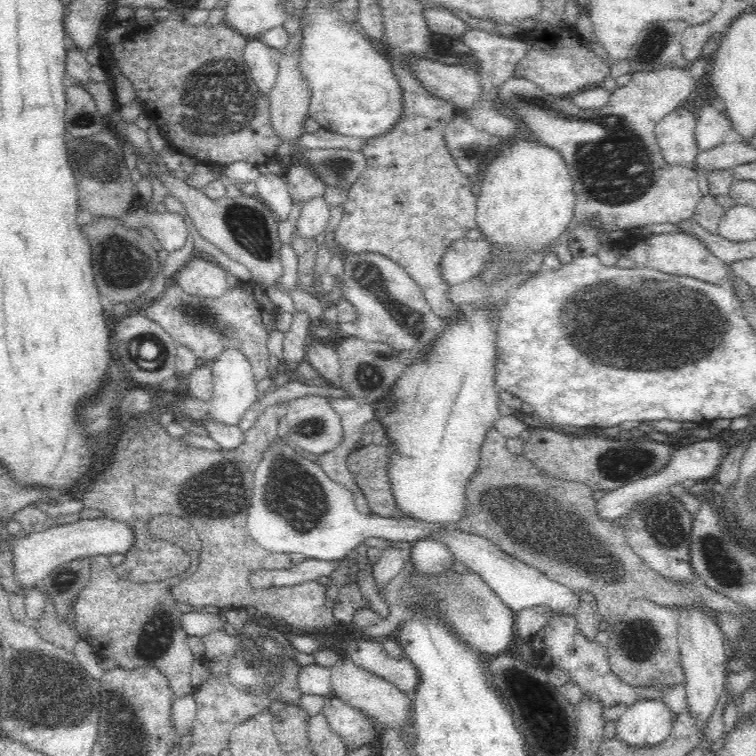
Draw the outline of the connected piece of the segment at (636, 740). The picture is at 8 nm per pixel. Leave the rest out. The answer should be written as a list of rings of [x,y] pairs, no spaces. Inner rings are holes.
[[[642,698],[626,708],[626,712],[616,720],[618,740],[630,746],[656,746],[664,742],[674,730],[672,722],[676,714],[656,698]]]

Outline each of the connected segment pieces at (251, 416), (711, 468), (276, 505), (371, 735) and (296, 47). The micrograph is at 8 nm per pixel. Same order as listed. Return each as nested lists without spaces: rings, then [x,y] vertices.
[[[288,382],[286,386],[278,386],[274,392],[266,392],[266,398],[262,402],[256,402],[254,406],[250,406],[244,416],[240,418],[240,422],[236,424],[240,432],[246,432],[248,428],[254,426],[256,418],[260,414],[264,414],[264,410],[268,406],[280,406],[280,404],[290,404],[296,398],[304,398],[304,396],[320,396],[320,398],[348,398],[344,390],[340,388],[332,388],[330,384],[320,386],[320,384],[300,384],[300,382]]]
[[[708,438],[708,440],[694,442],[690,446],[678,448],[676,452],[672,452],[672,460],[668,460],[666,466],[662,466],[662,470],[658,470],[658,472],[650,474],[650,476],[644,476],[642,480],[624,484],[624,486],[608,492],[604,498],[600,498],[596,502],[596,512],[600,514],[600,518],[614,522],[620,516],[628,516],[628,512],[632,512],[640,502],[652,500],[654,496],[658,496],[662,492],[668,492],[670,486],[674,486],[674,484],[682,484],[684,480],[710,480],[710,478],[716,478],[720,462],[730,452],[728,444],[730,444],[730,440],[724,440],[724,438],[718,438],[718,440]]]
[[[276,438],[264,450],[254,476],[254,494],[248,512],[248,528],[252,538],[266,550],[284,554],[302,554],[304,560],[342,560],[352,548],[358,548],[366,538],[384,538],[392,542],[416,542],[418,538],[432,536],[442,540],[454,558],[466,566],[472,574],[480,576],[484,584],[510,608],[514,614],[532,606],[548,606],[554,614],[576,616],[580,608],[580,596],[568,586],[552,582],[548,576],[532,566],[526,566],[512,556],[504,554],[484,536],[466,534],[462,530],[444,530],[436,524],[424,524],[410,518],[382,518],[360,514],[356,510],[354,494],[342,484],[326,476],[312,456],[288,444],[286,438]]]
[[[326,696],[322,714],[326,716],[330,730],[344,740],[348,750],[356,750],[364,744],[370,744],[374,738],[380,736],[380,732],[374,728],[366,714],[344,704],[340,698]]]
[[[300,32],[298,36],[294,36],[288,46],[282,50],[282,62],[280,62],[280,72],[276,78],[276,84],[272,88],[270,94],[270,116],[272,116],[272,130],[278,134],[278,138],[282,138],[282,142],[286,140],[294,140],[300,138],[304,134],[304,120],[310,114],[308,106],[310,106],[310,90],[308,84],[304,82],[300,70],[298,70],[298,56],[300,56]]]

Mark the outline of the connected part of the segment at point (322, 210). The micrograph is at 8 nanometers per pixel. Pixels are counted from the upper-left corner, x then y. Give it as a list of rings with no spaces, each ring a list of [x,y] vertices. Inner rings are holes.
[[[324,196],[312,198],[310,202],[306,202],[302,206],[300,218],[296,222],[296,236],[298,238],[316,238],[320,240],[324,236],[324,228],[328,226],[328,218],[330,218],[330,208],[324,202]]]

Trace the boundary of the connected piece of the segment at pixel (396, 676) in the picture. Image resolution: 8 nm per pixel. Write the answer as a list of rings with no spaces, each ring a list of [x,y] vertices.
[[[370,638],[370,640],[336,640],[336,648],[344,652],[348,658],[354,660],[358,668],[364,668],[368,672],[374,672],[388,682],[392,682],[396,688],[402,692],[406,690],[408,696],[414,694],[416,684],[418,684],[418,670],[416,666],[404,658],[396,660],[390,658],[384,652],[382,640]]]

